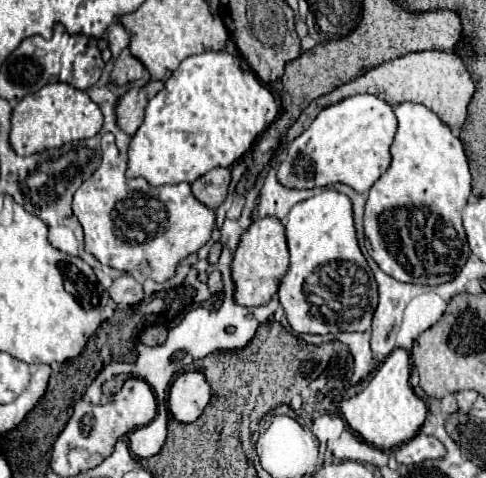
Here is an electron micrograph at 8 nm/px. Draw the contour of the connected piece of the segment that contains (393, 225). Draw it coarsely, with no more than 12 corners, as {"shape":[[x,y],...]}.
{"shape":[[424,105],[394,107],[368,191],[370,257],[452,281],[470,249],[470,169]]}

